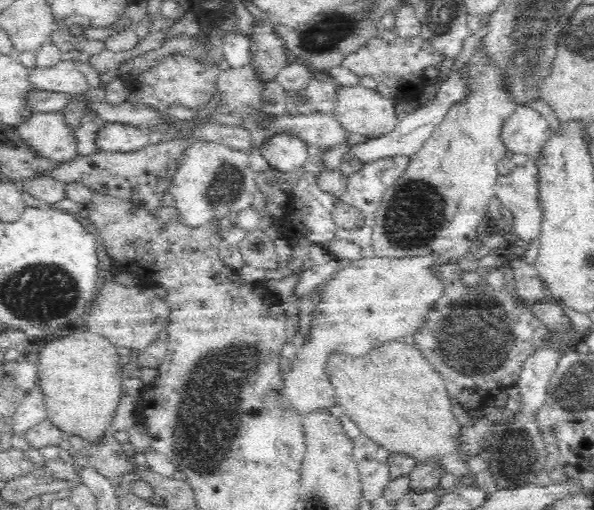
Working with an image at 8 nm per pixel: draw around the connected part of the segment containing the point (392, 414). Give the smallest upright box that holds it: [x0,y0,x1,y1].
[325,340,471,479]

